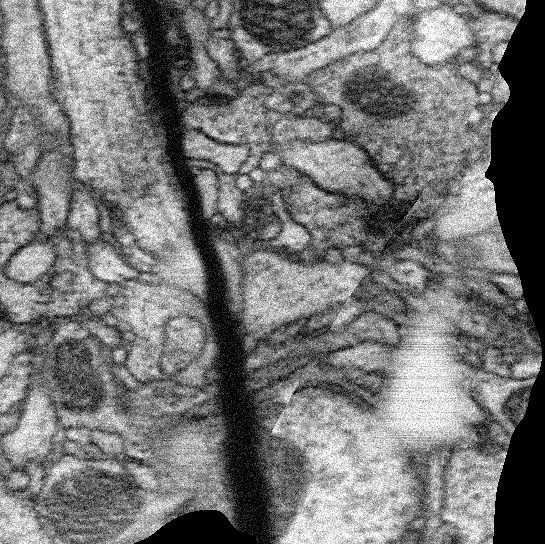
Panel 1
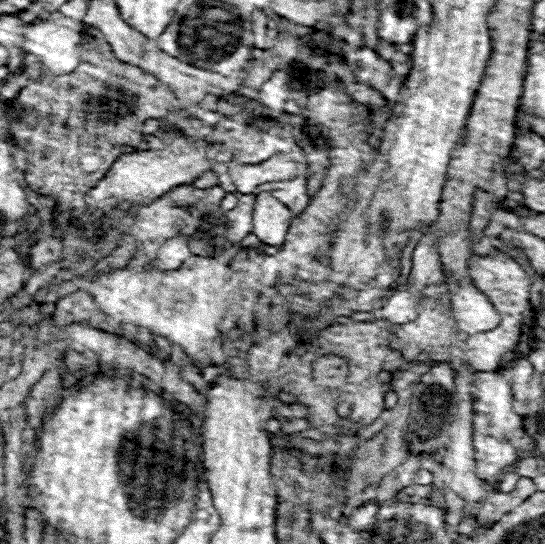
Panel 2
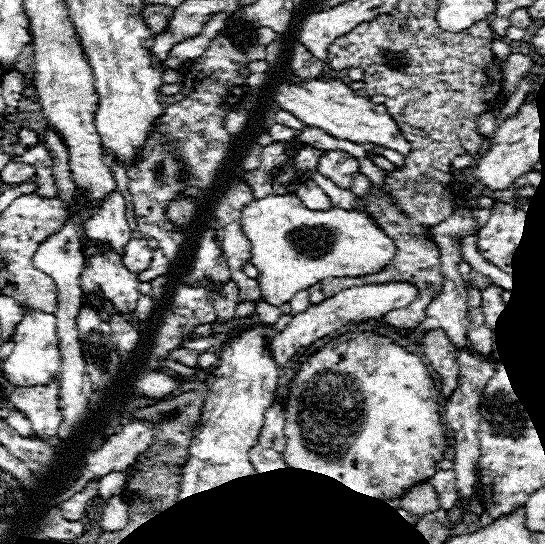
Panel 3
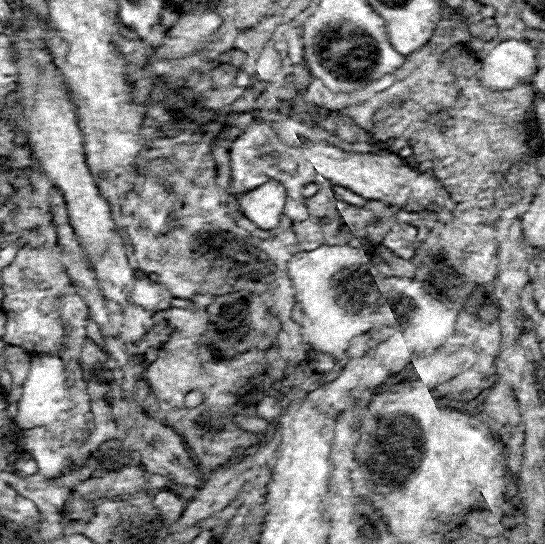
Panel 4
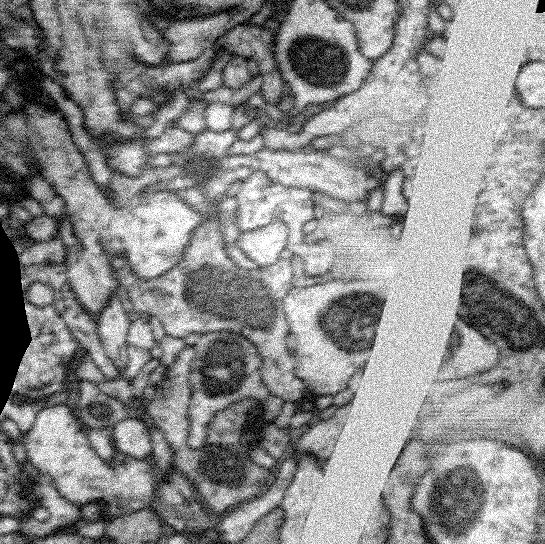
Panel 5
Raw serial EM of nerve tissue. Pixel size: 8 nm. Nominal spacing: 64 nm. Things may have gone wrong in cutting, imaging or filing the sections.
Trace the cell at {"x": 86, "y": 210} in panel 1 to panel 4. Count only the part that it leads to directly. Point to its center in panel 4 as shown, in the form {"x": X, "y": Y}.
{"x": 113, "y": 276}

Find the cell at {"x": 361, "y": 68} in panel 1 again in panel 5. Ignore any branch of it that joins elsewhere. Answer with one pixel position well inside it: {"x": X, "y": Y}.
{"x": 493, "y": 290}

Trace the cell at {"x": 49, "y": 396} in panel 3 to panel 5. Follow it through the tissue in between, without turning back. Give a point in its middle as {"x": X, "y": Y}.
{"x": 61, "y": 514}

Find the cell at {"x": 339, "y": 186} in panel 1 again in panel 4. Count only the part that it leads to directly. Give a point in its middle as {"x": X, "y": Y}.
{"x": 386, "y": 178}

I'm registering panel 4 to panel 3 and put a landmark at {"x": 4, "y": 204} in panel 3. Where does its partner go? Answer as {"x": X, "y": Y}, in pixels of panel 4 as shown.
{"x": 9, "y": 255}

